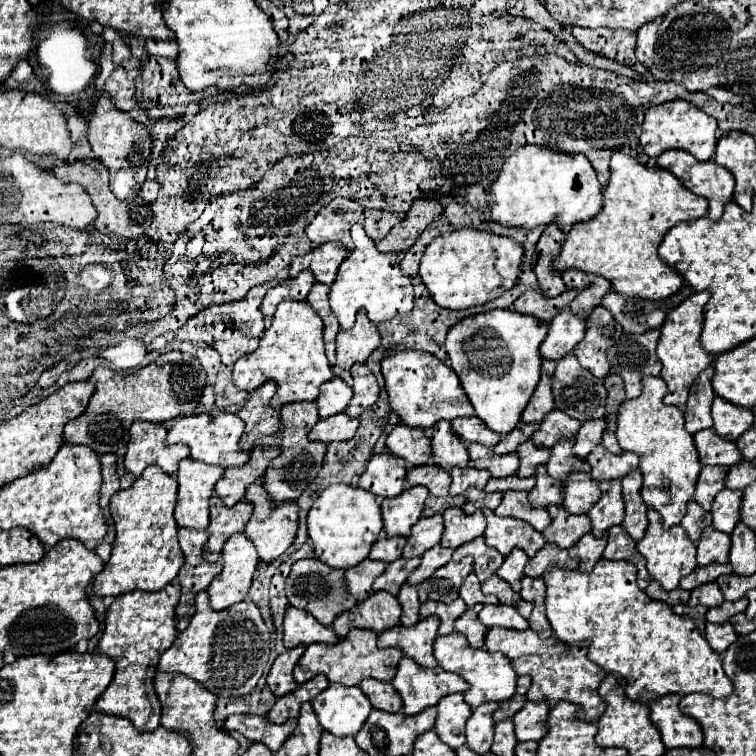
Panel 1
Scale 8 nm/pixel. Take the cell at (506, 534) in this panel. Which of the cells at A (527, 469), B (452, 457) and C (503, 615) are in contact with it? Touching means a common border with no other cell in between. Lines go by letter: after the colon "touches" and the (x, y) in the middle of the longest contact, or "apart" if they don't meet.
A: apart
B: apart
C: apart

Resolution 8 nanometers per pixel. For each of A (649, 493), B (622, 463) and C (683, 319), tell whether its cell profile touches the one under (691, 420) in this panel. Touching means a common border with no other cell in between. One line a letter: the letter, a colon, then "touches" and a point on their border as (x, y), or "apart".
A: touches (684, 423)
B: apart
C: touches (693, 383)

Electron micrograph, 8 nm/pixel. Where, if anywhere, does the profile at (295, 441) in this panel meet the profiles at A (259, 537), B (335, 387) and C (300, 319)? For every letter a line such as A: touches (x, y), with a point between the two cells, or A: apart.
A: touches (271, 498)
B: touches (317, 409)
C: touches (297, 401)

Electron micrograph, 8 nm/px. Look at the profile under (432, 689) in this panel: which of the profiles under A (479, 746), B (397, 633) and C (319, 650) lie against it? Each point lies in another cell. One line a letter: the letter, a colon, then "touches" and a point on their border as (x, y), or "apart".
A: apart
B: touches (418, 663)
C: touches (396, 668)

